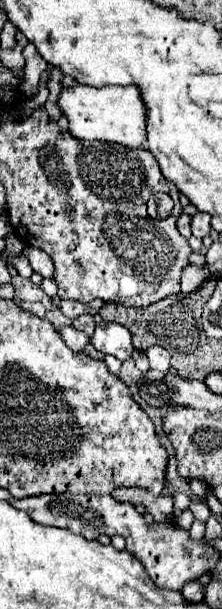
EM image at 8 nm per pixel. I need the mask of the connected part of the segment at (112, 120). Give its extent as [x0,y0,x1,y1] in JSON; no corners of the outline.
[56,85,144,147]

